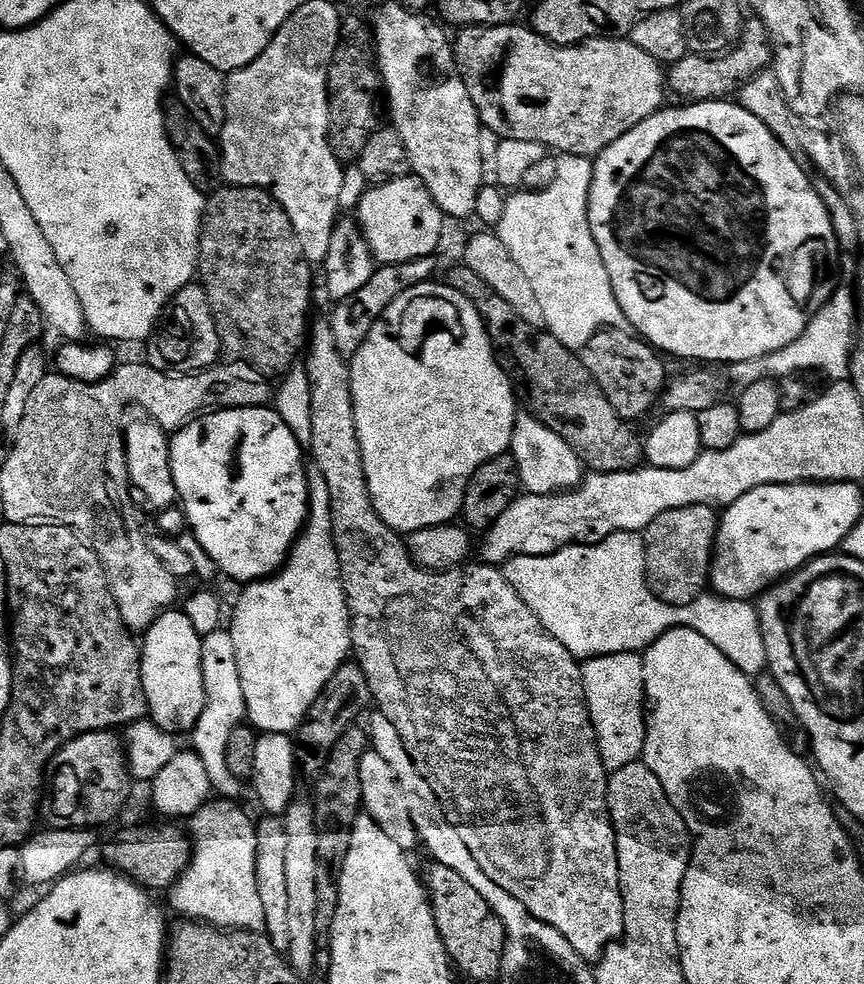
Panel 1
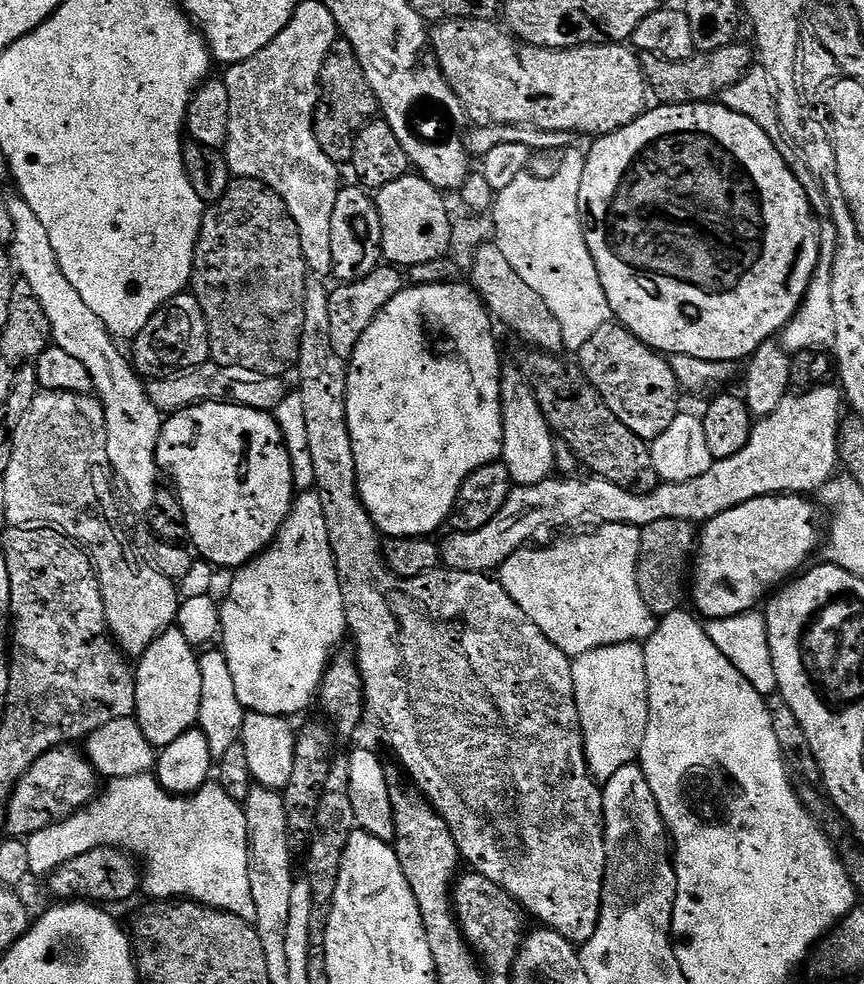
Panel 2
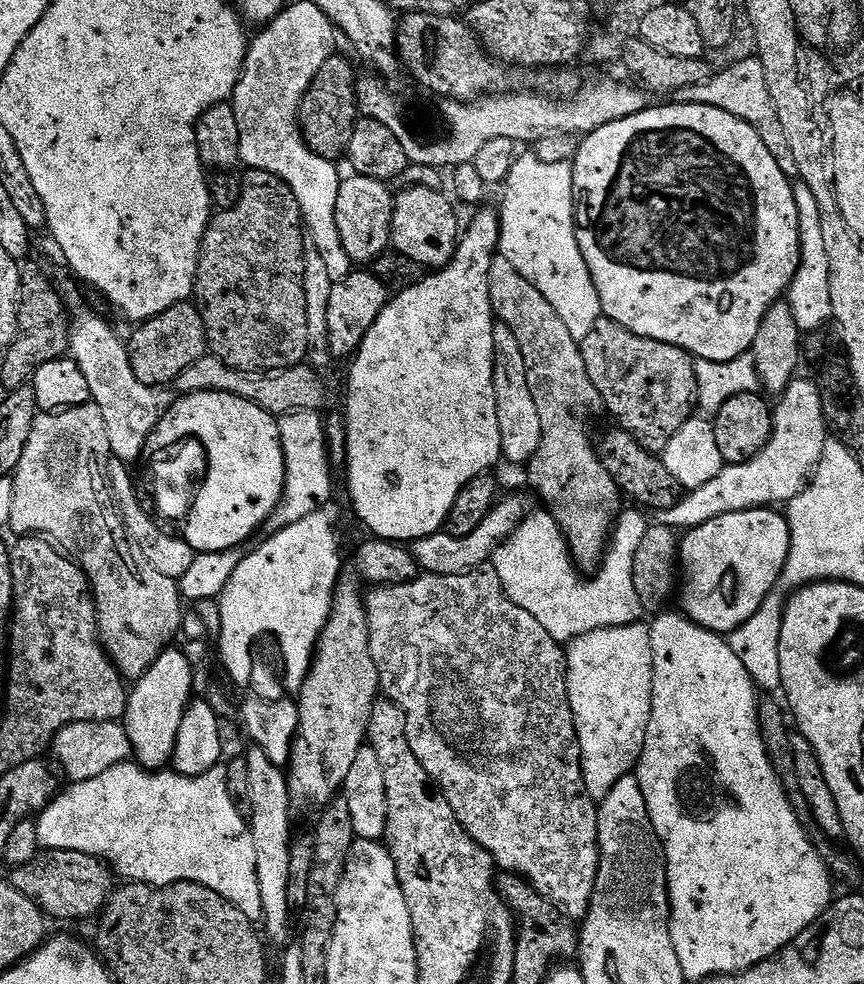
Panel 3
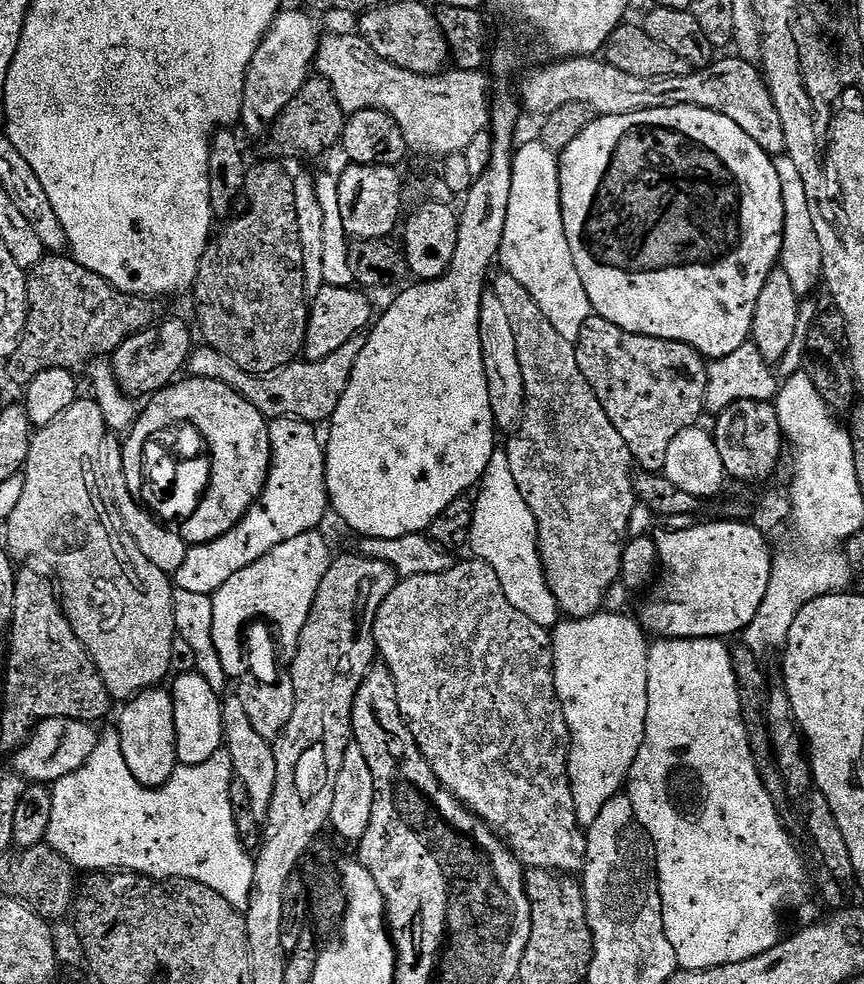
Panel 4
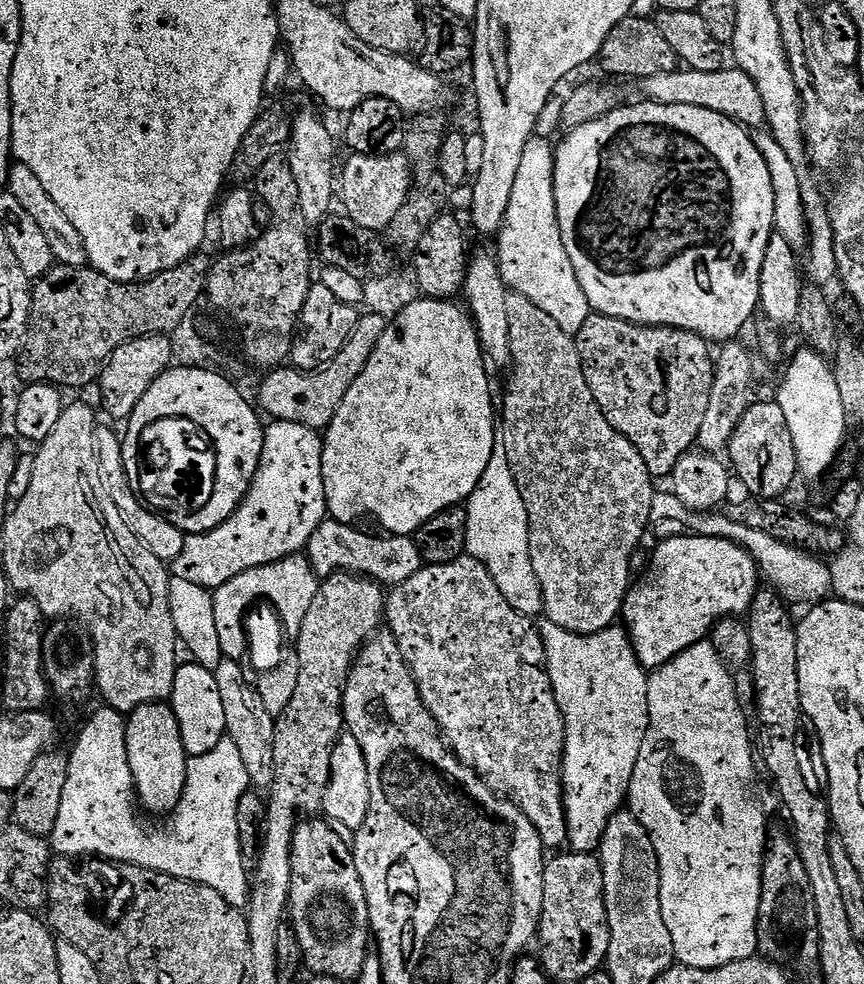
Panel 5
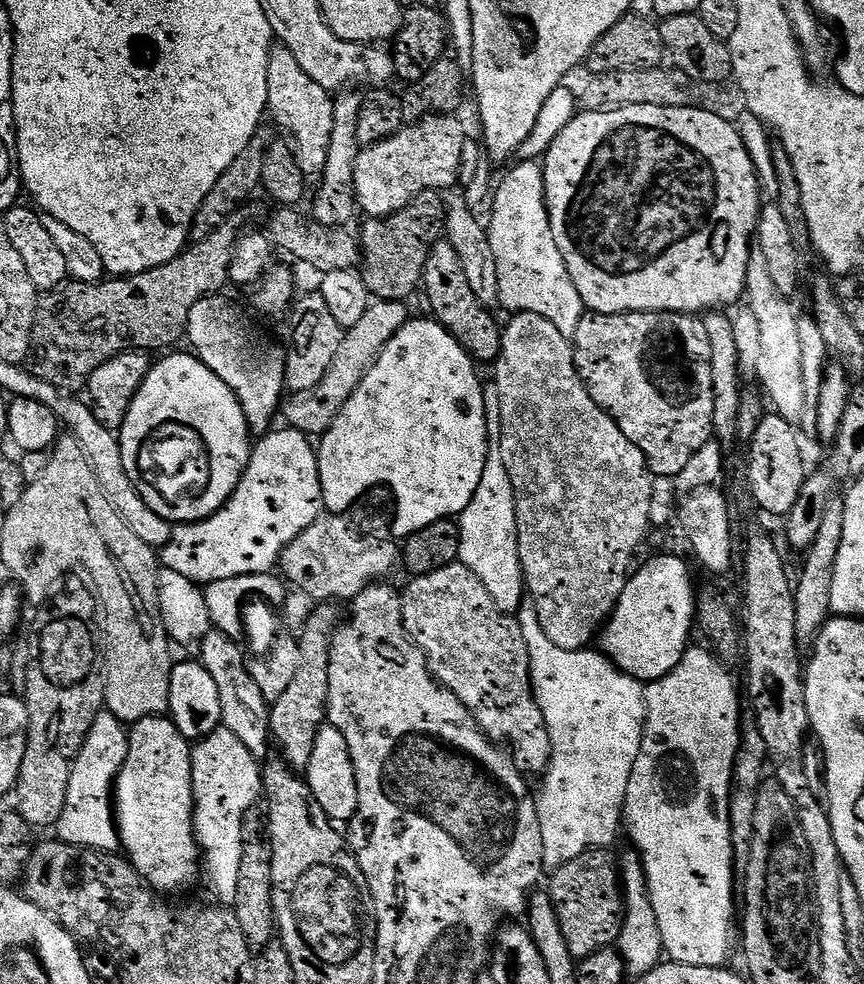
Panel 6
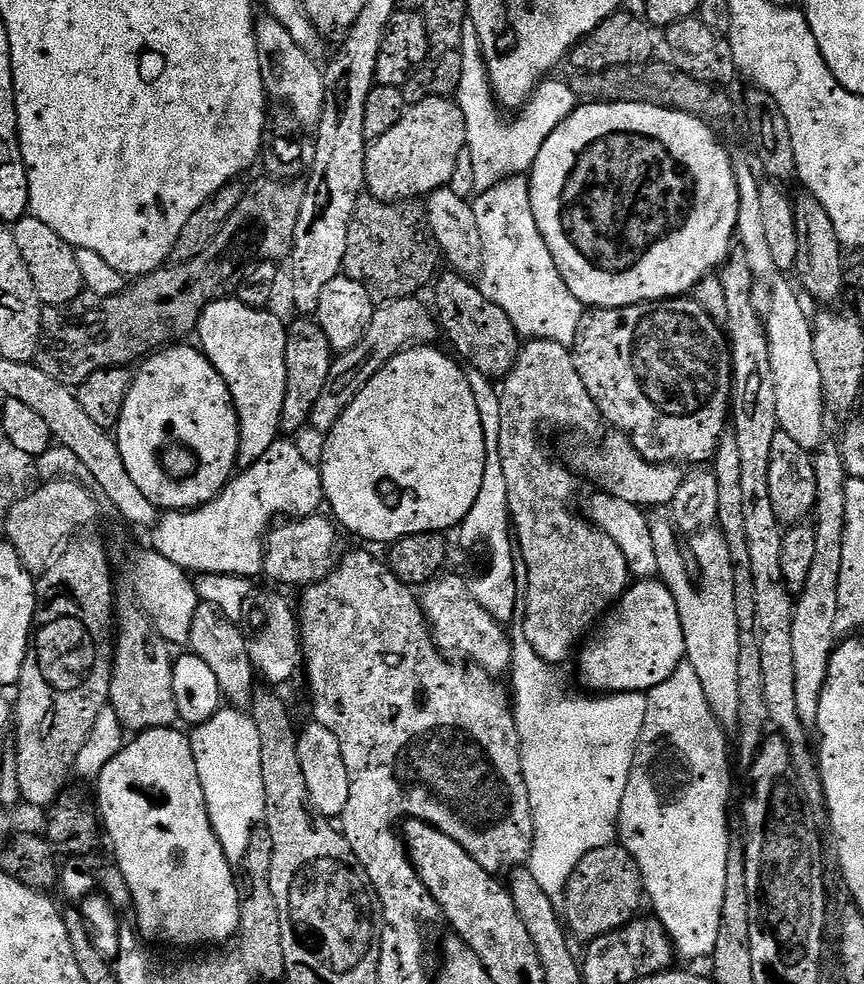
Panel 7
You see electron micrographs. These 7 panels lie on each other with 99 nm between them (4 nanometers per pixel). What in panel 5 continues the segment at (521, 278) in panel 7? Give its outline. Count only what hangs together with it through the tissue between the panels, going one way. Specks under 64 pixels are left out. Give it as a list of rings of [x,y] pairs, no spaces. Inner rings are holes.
[[[551,139],[529,140],[518,165],[518,178],[514,178],[514,191],[510,193],[510,206],[506,206],[506,218],[495,241],[494,255],[500,261],[506,287],[522,294],[522,298],[530,298],[538,310],[550,314],[564,333],[574,338],[582,330],[586,318],[593,315],[593,310],[586,294],[582,294],[574,266],[570,266],[570,254],[566,254],[566,246],[562,246],[554,198],[555,165]]]

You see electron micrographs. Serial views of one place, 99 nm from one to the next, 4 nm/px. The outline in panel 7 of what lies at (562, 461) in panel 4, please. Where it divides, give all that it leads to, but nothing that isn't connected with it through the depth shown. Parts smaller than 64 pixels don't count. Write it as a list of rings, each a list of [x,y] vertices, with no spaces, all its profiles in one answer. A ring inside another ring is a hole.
[[[529,339],[521,347],[508,375],[503,377],[502,384],[504,389],[500,392],[498,439],[502,454],[502,471],[506,473],[508,514],[514,529],[514,544],[518,549],[518,556],[526,558],[526,568],[529,571],[526,612],[522,616],[522,623],[525,626],[526,638],[534,650],[546,663],[560,666],[572,651],[572,655],[577,651],[581,641],[593,631],[592,623],[596,619],[597,623],[628,591],[630,573],[622,550],[618,550],[618,542],[614,542],[610,534],[596,527],[581,513],[580,517],[572,509],[577,477],[567,463],[559,464],[548,453],[548,448],[540,441],[536,428],[549,424],[552,428],[581,428],[584,432],[592,432],[596,423],[601,423],[602,417],[594,398],[590,398],[586,386],[582,386],[582,378],[574,366],[571,351],[553,340]]]

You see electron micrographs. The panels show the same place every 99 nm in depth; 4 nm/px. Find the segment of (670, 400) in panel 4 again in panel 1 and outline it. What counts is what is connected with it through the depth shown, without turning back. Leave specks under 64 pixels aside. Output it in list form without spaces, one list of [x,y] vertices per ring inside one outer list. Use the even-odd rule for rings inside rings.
[[[604,328],[582,349],[586,370],[595,378],[596,384],[610,398],[614,410],[629,422],[636,422],[652,407],[661,403],[666,387],[664,364],[661,353],[632,332],[620,332],[617,328]]]

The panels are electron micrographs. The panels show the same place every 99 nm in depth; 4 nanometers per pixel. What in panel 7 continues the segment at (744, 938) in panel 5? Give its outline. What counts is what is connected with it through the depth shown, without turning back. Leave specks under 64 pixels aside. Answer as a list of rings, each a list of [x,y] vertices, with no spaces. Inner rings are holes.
[[[687,662],[680,664],[678,670],[674,670],[674,674],[670,674],[670,678],[666,682],[662,682],[658,686],[654,686],[651,692],[647,693],[648,709],[646,710],[646,726],[642,730],[642,738],[638,742],[636,747],[636,753],[634,754],[634,766],[630,770],[630,782],[626,782],[626,794],[622,794],[622,806],[620,807],[620,823],[618,825],[618,840],[619,843],[632,855],[634,862],[638,862],[638,870],[642,874],[644,879],[644,891],[646,893],[647,903],[652,903],[655,919],[660,921],[660,925],[668,931],[668,937],[672,940],[672,947],[677,953],[680,952],[688,960],[700,960],[703,958],[711,957],[712,951],[716,948],[718,942],[718,922],[722,922],[722,898],[726,898],[726,858],[728,857],[728,846],[730,843],[730,837],[728,837],[728,794],[730,792],[730,780],[732,778],[732,764],[734,768],[734,760],[730,755],[730,736],[729,733],[720,725],[720,719],[712,713],[712,707],[710,702],[706,698],[706,690],[702,686],[701,679],[698,678],[697,671],[694,670],[694,666]]]

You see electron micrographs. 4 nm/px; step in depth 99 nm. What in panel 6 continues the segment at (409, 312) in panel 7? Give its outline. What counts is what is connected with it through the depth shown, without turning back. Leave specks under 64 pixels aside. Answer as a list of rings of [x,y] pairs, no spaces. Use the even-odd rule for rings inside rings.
[[[376,300],[369,303],[366,314],[362,314],[362,319],[358,321],[358,326],[345,331],[342,346],[338,346],[338,354],[334,354],[334,362],[330,362],[326,370],[326,378],[322,378],[322,382],[318,382],[314,390],[295,393],[283,401],[282,416],[283,419],[284,416],[288,419],[285,420],[287,427],[297,428],[310,438],[319,438],[328,432],[334,418],[342,414],[342,406],[350,402],[354,390],[358,390],[358,386],[382,354],[386,342],[390,342],[390,338],[394,338],[394,334],[398,334],[398,330],[402,330],[402,326],[408,323],[408,306],[398,300]]]

